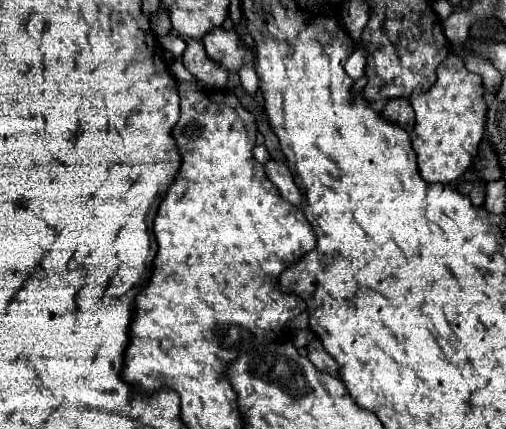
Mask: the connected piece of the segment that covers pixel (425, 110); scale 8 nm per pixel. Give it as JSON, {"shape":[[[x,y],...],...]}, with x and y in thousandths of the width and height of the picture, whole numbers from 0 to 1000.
{"shape":[[[881,135],[866,154],[866,186],[846,214],[818,214],[810,224],[810,242],[820,263],[814,343],[826,364],[826,396],[842,424],[889,424],[901,420],[937,373],[945,336],[957,312],[960,284],[960,238],[953,210],[953,182],[917,159],[913,135]]]}

